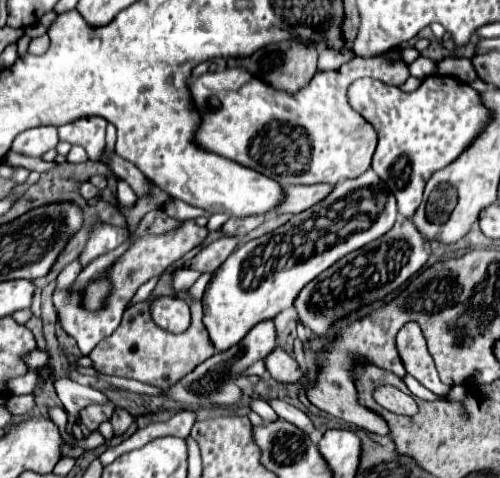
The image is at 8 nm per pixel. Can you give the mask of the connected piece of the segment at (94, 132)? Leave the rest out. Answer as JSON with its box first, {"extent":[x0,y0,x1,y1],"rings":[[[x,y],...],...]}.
{"extent":[59,116,105,162],"rings":[[[87,116],[79,118],[71,124],[59,126],[59,140],[69,144],[79,144],[85,148],[91,162],[99,162],[105,148],[105,118]]]}

